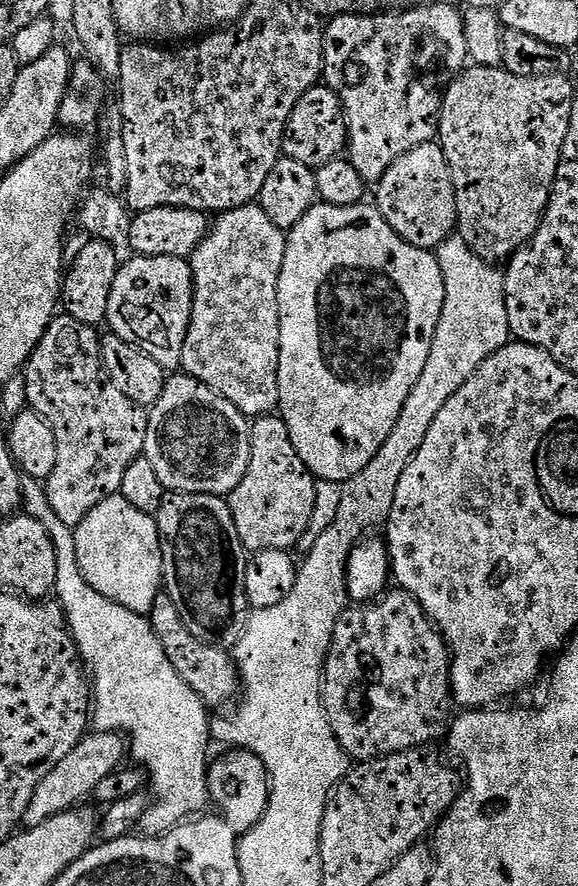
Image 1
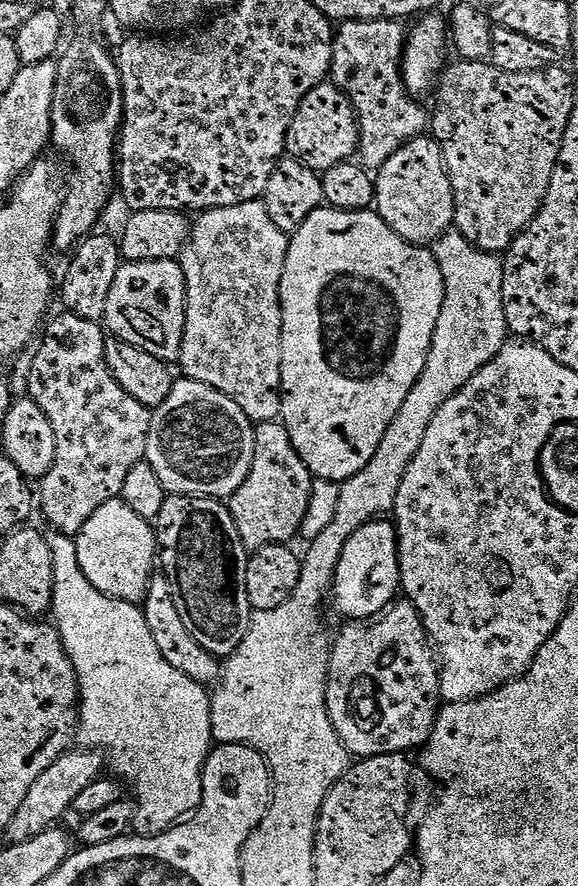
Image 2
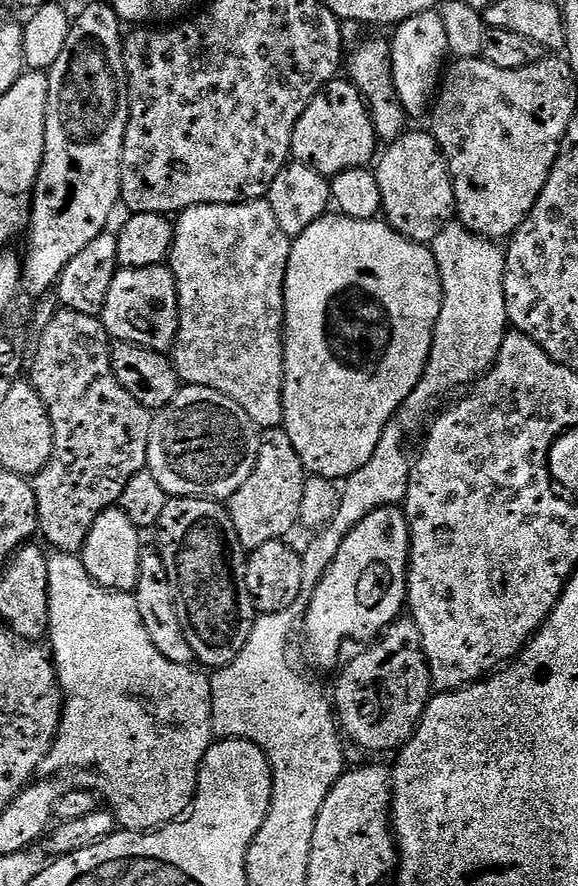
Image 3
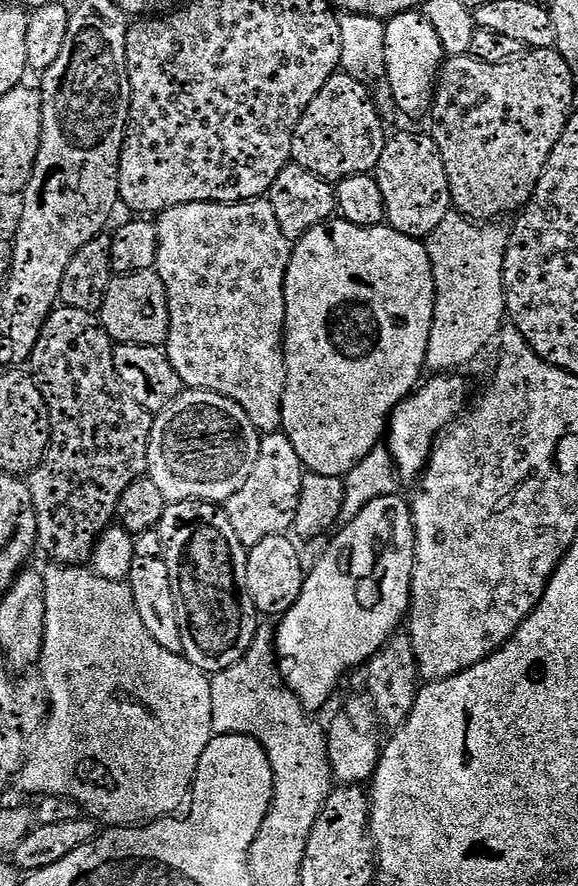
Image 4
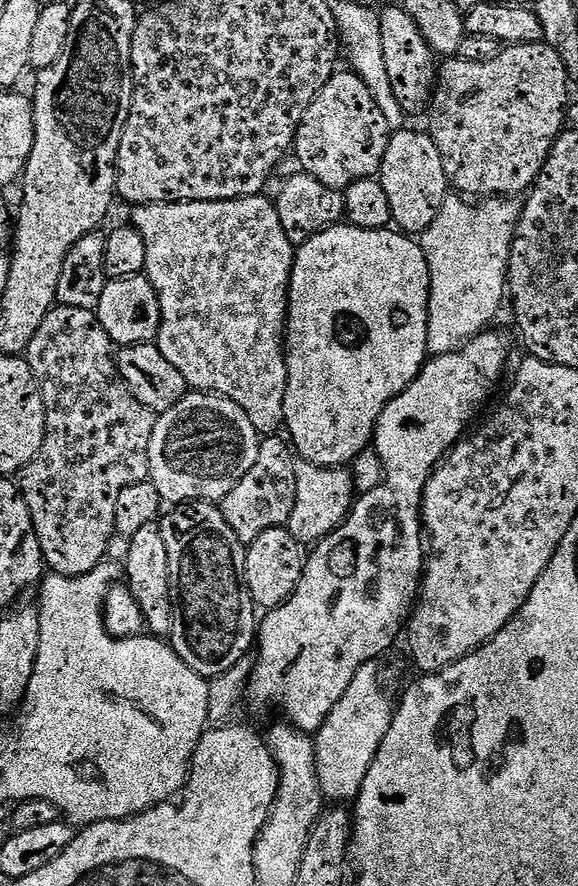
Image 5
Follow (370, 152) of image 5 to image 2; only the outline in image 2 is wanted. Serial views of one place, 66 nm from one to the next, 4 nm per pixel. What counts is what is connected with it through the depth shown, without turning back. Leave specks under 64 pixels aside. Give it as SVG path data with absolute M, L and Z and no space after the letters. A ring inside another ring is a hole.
M325 82L314 86L306 98L298 106L288 131L287 155L294 160L301 160L307 168L323 174L330 166L338 166L344 160L352 160L357 155L360 146L360 121L356 119L356 107L351 98L337 84Z

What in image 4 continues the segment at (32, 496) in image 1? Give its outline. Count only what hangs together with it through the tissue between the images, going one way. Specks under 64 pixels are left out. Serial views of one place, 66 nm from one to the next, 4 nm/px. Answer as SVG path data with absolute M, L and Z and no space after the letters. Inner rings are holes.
M55 562L49 563L49 565L49 568L45 567L43 569L44 581L46 582L46 638L44 639L44 649L40 655L40 663L38 665L38 673L40 672L41 678L44 679L42 691L47 699L47 717L42 725L42 731L39 733L38 739L40 738L40 741L37 742L36 749L33 747L31 751L27 753L24 764L19 770L18 785L20 784L21 790L29 792L33 798L42 796L65 796L66 798L70 798L74 802L78 802L81 813L83 813L85 817L91 818L101 825L111 826L112 828L143 826L153 820L168 818L173 814L179 813L176 811L178 811L180 807L182 807L181 809L185 807L186 801L189 799L192 791L192 784L196 781L198 761L202 759L202 754L206 751L206 746L211 742L214 735L212 730L212 715L210 714L210 686L212 685L212 681L209 673L198 670L198 666L194 666L190 661L184 659L181 653L163 649L162 646L147 633L146 628L142 624L142 619L139 618L135 606L132 604L131 590L125 581L107 580L102 576L97 576L96 573L92 571L91 567L88 566L69 566L66 564L57 564Z

